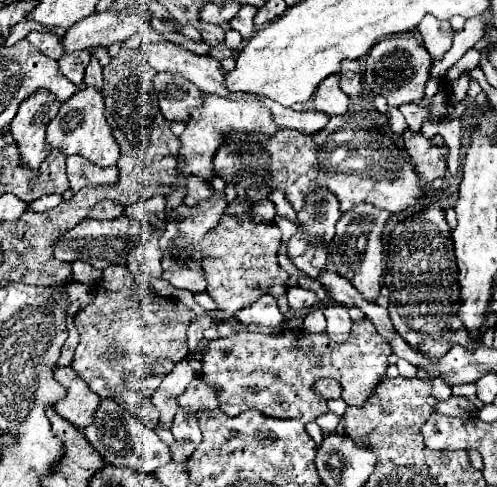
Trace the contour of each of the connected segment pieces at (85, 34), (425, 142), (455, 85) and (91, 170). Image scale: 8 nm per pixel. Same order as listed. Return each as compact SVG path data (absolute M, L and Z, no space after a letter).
M142 5L138 11L132 13L118 13L118 11L104 11L104 13L92 13L80 23L74 23L66 35L62 37L64 55L70 55L72 51L92 49L92 47L108 47L116 41L126 41L134 33L144 31L144 27L150 21L150 15L146 17L146 7Z
M406 129L402 133L404 147L412 159L412 165L416 167L418 175L422 177L424 183L440 181L444 179L448 171L448 153L450 149L446 145L434 145L430 137L426 137L422 131L412 131Z
M463 72L456 81L451 82L453 101L462 101L466 97L469 81L469 74Z
M80 155L68 157L68 179L70 179L70 189L78 193L82 187L100 187L100 185L112 185L118 179L118 169L116 167L94 167L88 159Z

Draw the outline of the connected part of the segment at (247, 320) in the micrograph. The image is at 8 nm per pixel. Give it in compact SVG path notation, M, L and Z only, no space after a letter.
M260 295L256 303L240 309L234 317L244 325L266 325L266 327L276 327L286 319L280 313L276 299L272 295Z

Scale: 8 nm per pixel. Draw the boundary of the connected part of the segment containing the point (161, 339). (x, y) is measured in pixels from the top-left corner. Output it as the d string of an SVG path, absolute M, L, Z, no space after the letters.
M122 265L106 267L102 273L104 277L96 287L92 303L74 317L80 343L70 367L96 395L114 399L130 415L148 421L148 427L154 429L158 423L158 409L152 405L150 397L172 371L174 363L188 355L186 329L194 313L180 301L136 285L132 273Z

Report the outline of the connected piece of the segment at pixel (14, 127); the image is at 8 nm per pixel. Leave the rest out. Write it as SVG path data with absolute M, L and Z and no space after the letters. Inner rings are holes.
M48 91L30 95L18 109L10 123L12 137L20 151L20 163L28 169L38 169L44 157L50 153L44 141L44 127L56 117L60 101Z

